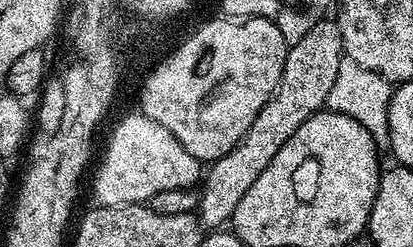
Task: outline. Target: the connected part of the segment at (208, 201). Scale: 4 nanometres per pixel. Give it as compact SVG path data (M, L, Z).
M315 20L309 32L286 52L284 69L277 89L260 109L244 138L224 157L211 162L202 179L198 195L198 216L205 228L216 229L229 222L236 206L252 187L253 181L279 152L280 145L308 119L325 106L328 93L344 58L343 35L335 20Z

